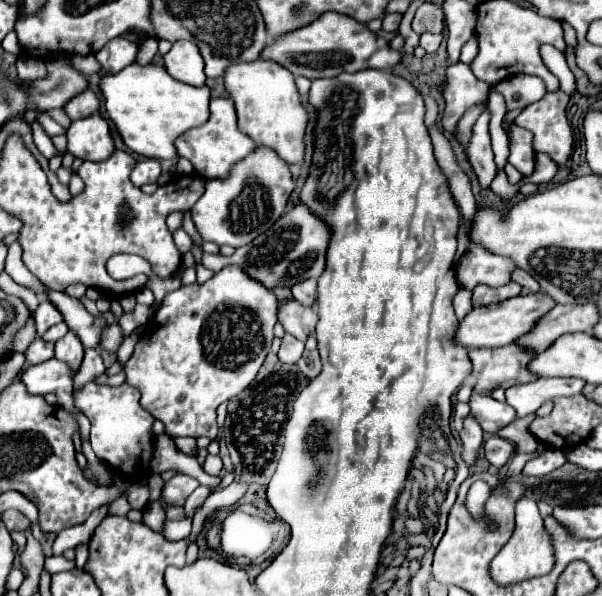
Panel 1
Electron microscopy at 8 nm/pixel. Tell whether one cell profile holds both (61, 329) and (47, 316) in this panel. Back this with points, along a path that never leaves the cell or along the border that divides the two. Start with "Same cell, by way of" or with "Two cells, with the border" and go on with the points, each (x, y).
Two cells, with the border (41, 337), (45, 332), (47, 332), (49, 328), (51, 328), (51, 326), (54, 326), (55, 324), (60, 324), (64, 321)

